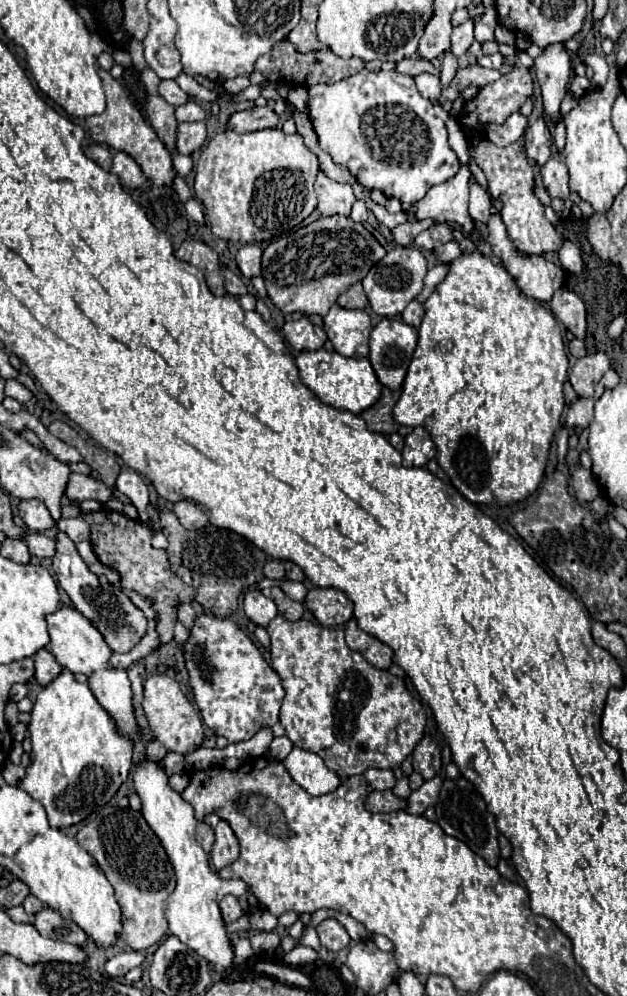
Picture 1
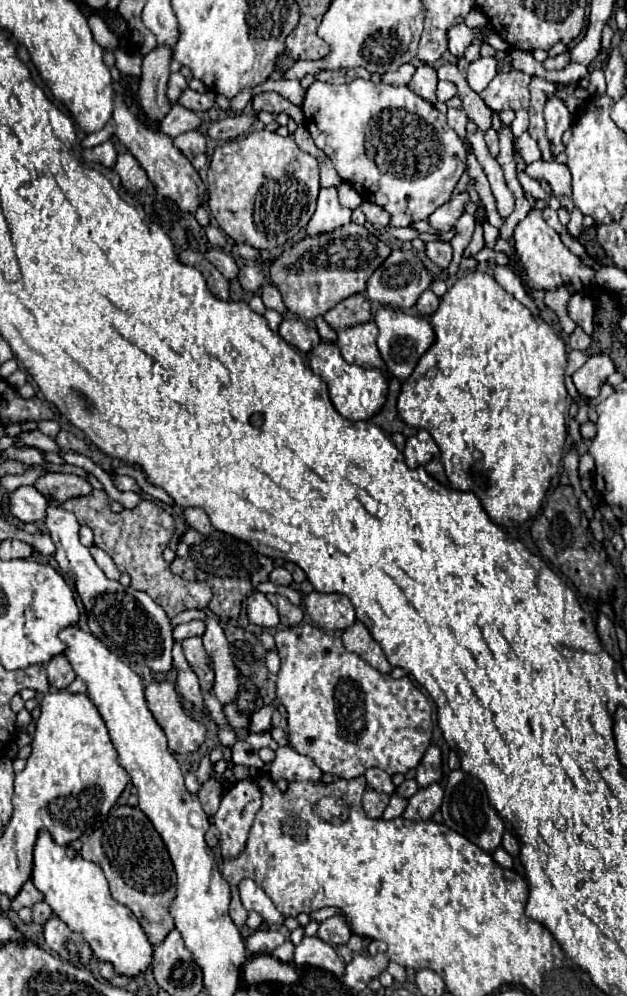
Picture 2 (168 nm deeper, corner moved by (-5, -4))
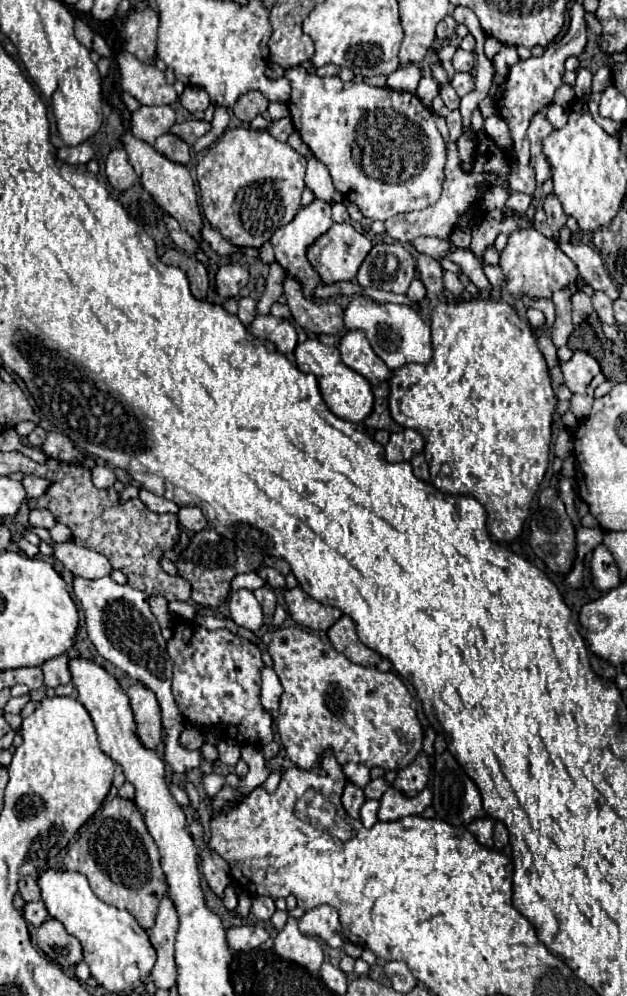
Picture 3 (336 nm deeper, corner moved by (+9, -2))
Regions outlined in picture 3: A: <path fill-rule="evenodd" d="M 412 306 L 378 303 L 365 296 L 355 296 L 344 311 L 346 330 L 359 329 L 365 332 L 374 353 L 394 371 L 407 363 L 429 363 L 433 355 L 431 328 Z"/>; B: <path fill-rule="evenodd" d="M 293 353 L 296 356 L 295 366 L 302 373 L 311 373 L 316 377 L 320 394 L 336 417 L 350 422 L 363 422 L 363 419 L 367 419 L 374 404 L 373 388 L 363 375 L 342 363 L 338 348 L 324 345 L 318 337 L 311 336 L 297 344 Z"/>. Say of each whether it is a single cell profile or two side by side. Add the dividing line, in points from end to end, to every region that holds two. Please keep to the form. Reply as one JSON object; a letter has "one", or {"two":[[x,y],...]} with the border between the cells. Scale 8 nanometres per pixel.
{"A":"one","B":"one"}

